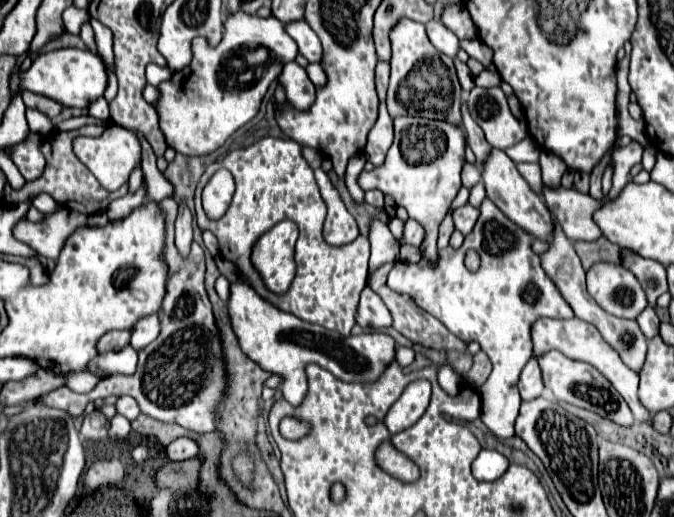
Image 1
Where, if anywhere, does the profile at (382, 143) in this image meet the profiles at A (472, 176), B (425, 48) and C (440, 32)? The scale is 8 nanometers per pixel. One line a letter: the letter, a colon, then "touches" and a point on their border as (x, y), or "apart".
A: apart
B: touches (388, 110)
C: apart

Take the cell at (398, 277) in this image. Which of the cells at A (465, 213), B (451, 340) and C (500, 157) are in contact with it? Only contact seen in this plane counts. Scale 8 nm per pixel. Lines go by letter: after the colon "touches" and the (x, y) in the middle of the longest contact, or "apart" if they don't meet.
A: touches (474, 224)
B: touches (420, 307)
C: touches (508, 217)

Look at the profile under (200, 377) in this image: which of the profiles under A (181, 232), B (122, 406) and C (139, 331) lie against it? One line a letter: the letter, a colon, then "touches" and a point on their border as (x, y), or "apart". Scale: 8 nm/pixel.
A: touches (174, 236)
B: touches (134, 399)
C: touches (156, 336)

